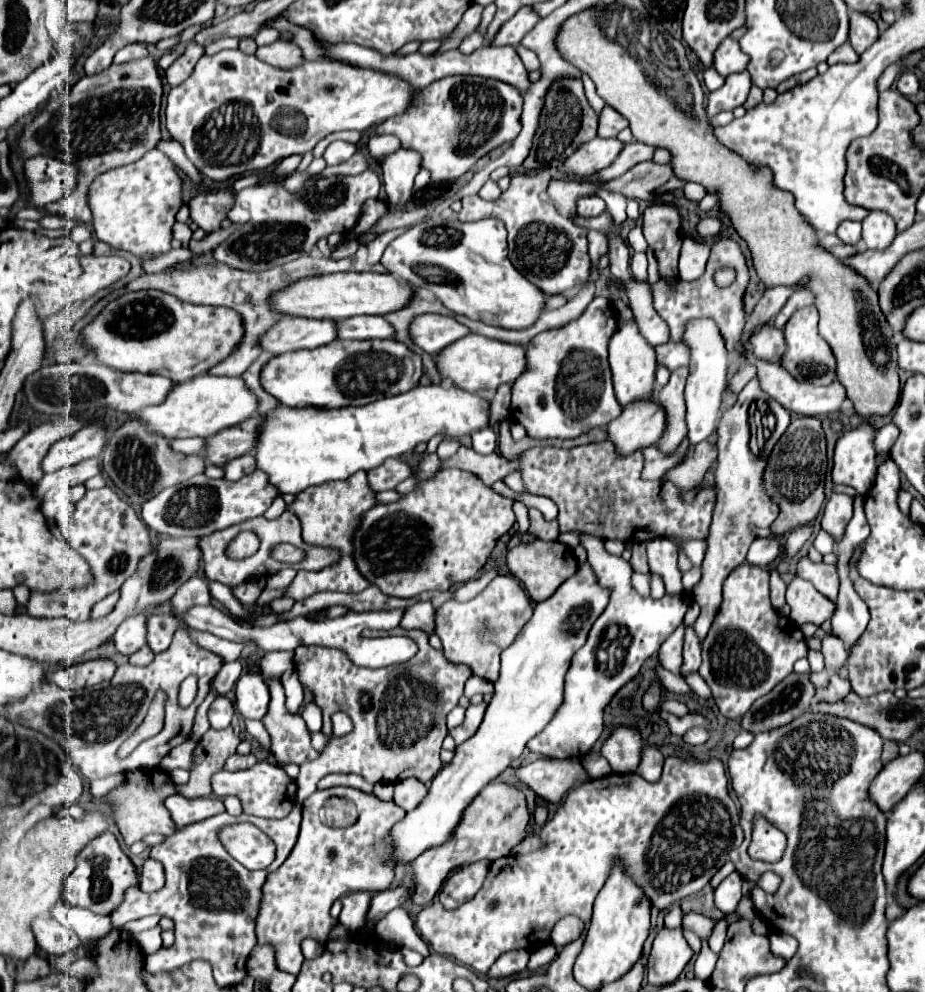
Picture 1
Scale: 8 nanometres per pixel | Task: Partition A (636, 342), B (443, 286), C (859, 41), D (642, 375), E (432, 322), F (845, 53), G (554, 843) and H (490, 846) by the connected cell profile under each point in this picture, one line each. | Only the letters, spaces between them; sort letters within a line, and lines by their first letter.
A D
B
C
E
F
G
H

